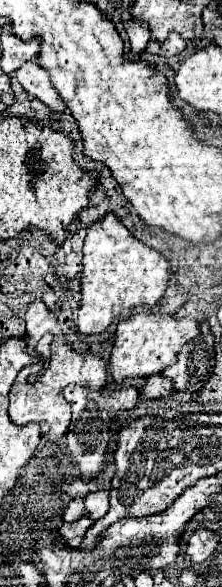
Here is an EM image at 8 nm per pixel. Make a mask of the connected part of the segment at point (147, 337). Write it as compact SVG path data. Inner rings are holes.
M137 313L125 321L119 321L115 331L115 345L109 359L109 371L115 383L123 383L127 377L149 377L161 373L165 367L177 361L181 347L199 333L199 323L193 317L171 317Z

